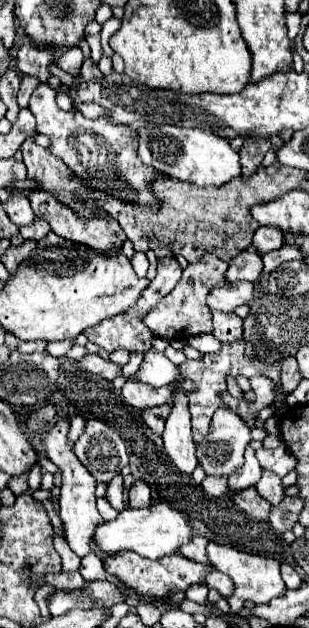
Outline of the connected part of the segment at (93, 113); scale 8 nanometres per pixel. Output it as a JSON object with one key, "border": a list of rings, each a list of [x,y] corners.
{"border":[[[72,100],[74,107],[78,108],[80,112],[89,119],[96,119],[100,117],[104,117],[106,115],[105,110],[94,102],[88,103],[79,103],[75,100]]]}

